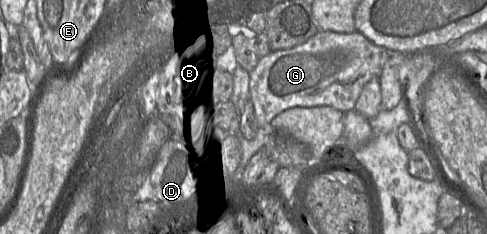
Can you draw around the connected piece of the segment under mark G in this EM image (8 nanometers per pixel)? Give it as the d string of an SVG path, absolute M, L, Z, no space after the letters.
M318 31L298 46L269 53L259 59L249 76L250 100L258 127L269 128L274 117L291 108L329 106L342 113L354 110L363 86L379 77L389 57L390 52L387 49L375 45L357 31L349 34Z

